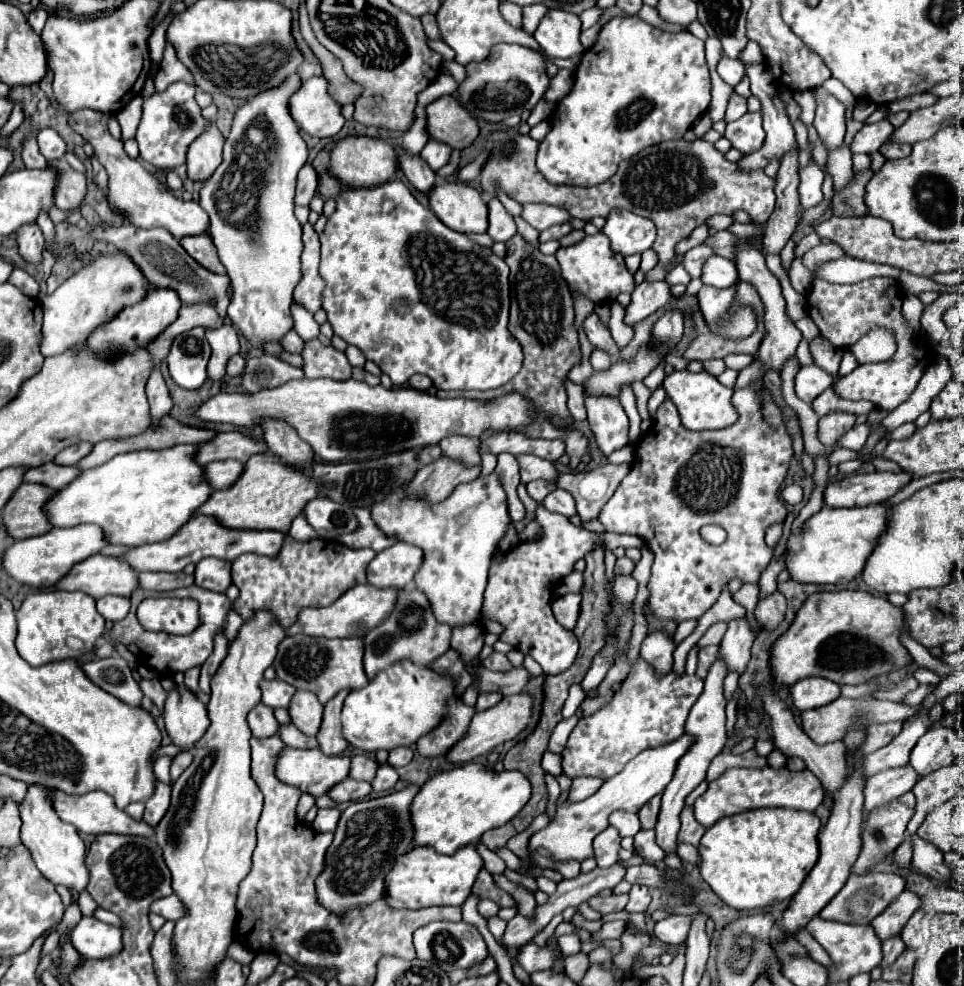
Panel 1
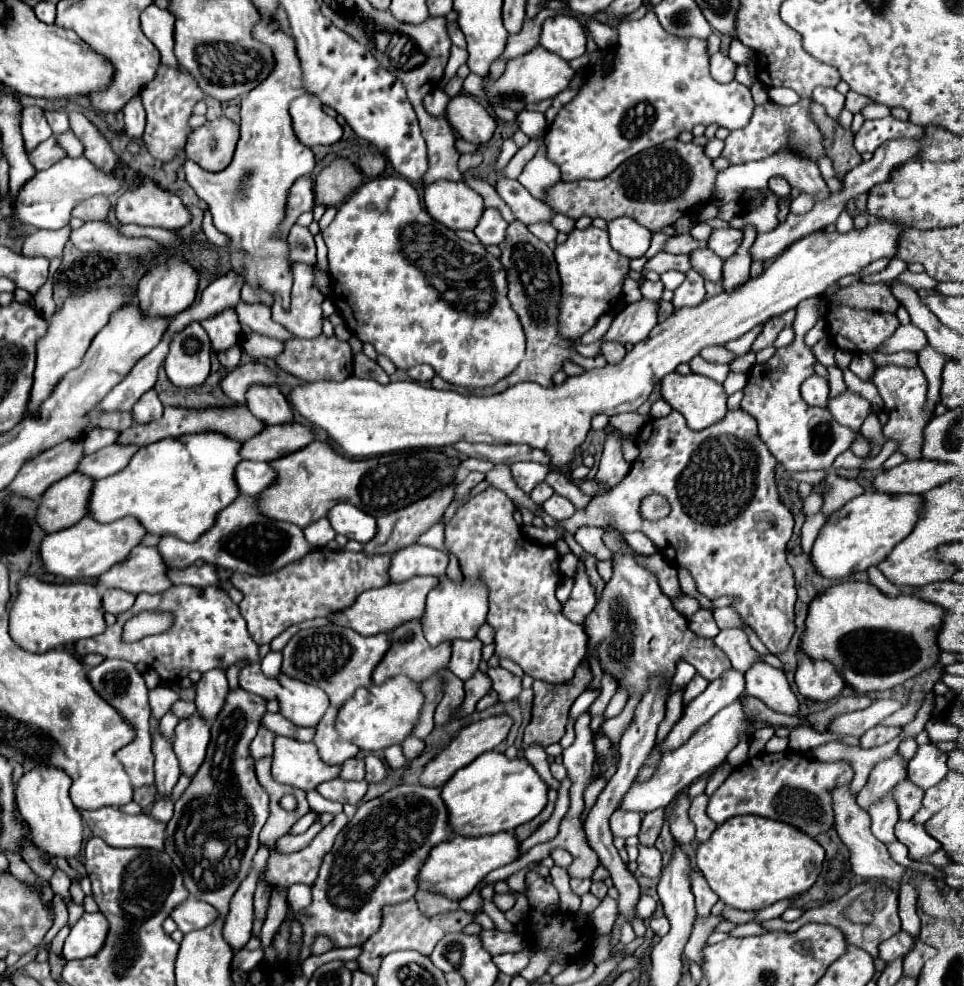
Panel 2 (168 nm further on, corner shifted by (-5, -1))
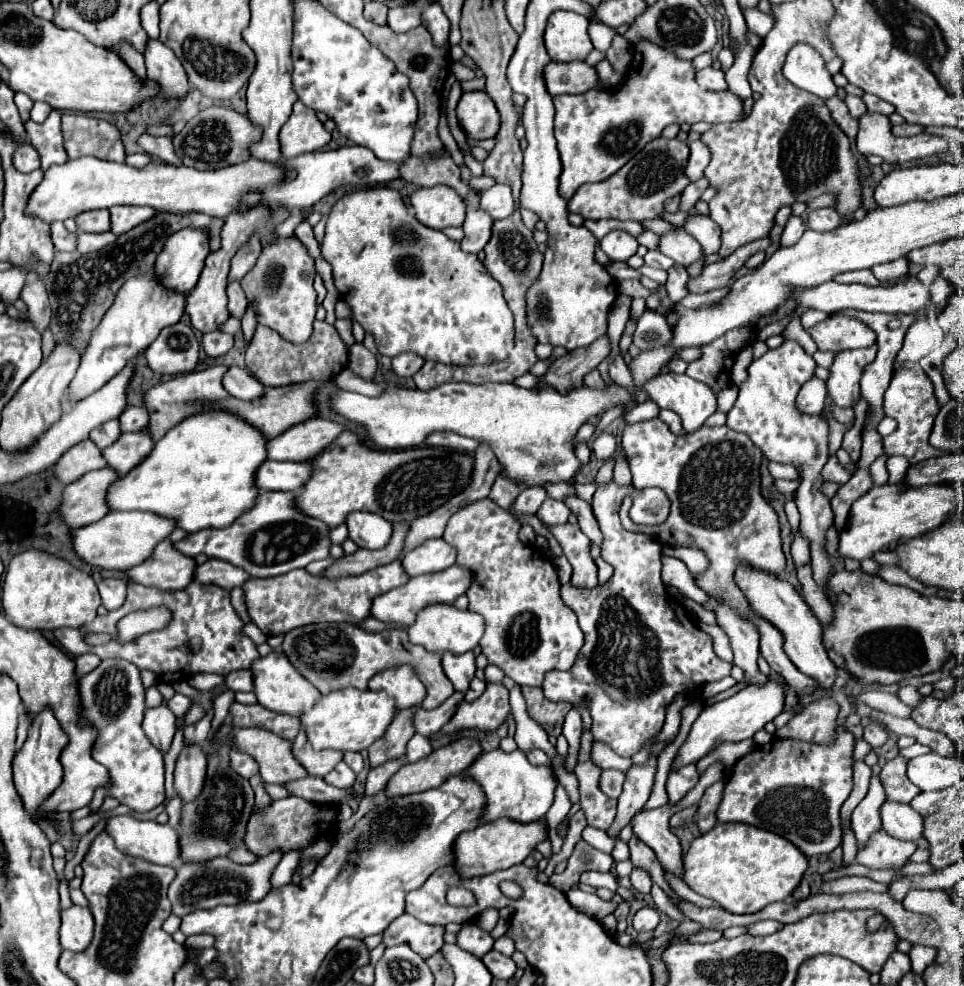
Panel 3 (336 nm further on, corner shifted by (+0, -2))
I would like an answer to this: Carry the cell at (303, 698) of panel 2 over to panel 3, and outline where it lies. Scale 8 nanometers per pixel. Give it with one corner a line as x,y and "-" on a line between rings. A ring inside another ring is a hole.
272,650
268,656
254,660
250,672
254,676
254,694
258,698
258,704
266,706
268,710
300,716
320,698
320,692
290,664
290,660
286,660
286,654
282,650

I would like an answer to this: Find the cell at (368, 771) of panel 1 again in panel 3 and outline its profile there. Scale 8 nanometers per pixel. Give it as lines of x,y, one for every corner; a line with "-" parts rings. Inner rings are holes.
340,762
332,772
328,772
326,776
324,776
324,780
328,782
328,784
332,784
332,786
336,786
336,788
352,788
352,784
354,784
354,780
356,780
356,774
344,764
344,762

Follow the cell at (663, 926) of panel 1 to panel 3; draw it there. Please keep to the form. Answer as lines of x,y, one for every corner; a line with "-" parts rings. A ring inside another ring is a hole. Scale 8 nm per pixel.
642,908
634,916
634,928
638,932
652,932
660,922
660,914
654,908

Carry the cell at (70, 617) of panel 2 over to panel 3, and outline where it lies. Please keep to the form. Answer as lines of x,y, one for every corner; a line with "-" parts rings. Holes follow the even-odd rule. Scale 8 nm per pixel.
26,550
10,560
4,584
2,584
2,606
12,622
20,628
32,630
56,630
56,628
78,628
96,618
100,596
96,582
90,574
74,568
62,558
54,558
42,550

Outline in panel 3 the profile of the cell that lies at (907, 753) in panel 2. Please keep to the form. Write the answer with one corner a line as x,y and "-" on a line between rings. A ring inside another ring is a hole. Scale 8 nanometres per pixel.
896,756
894,760
886,762
880,772
880,782
884,786
886,798
892,802
908,804
916,794
920,794
920,790
906,776
906,764
908,762
902,756

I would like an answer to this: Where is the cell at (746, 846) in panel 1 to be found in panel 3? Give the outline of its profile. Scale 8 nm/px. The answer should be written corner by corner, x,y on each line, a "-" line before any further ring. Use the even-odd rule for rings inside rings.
738,822
716,824
710,832
698,836
684,854
684,864
684,882
734,914
754,914
772,902
788,900
808,868
806,856
782,836

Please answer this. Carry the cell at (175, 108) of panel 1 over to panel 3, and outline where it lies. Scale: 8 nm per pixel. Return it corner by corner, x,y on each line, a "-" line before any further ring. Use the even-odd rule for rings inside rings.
148,38
144,48
148,78
160,84
164,98
184,98
188,92
188,78
180,60
160,40

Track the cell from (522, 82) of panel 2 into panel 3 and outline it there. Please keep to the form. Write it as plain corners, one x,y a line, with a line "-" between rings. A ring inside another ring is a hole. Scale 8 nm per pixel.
550,62
544,70
546,88
552,96
584,94
598,84
596,68
586,62

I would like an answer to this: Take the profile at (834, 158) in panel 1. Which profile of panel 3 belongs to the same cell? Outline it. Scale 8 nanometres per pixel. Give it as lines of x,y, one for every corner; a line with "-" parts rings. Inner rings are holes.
847,95
845,98
846,105
848,106
848,110
854,118
859,118
864,113
867,112
867,108
862,101
861,97
854,95

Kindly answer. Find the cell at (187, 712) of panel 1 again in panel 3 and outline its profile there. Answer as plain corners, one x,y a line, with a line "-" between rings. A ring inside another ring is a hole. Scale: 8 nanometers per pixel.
184,746
174,770
174,788
182,802
198,798
202,784
206,782
206,756
200,746

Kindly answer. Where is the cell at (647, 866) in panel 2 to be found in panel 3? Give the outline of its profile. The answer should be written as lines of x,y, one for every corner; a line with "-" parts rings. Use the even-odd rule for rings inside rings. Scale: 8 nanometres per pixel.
632,870
630,874
630,882
632,882
632,888
640,894
648,894
650,892
650,886
652,886
652,880
648,876
648,872
642,872
642,870

